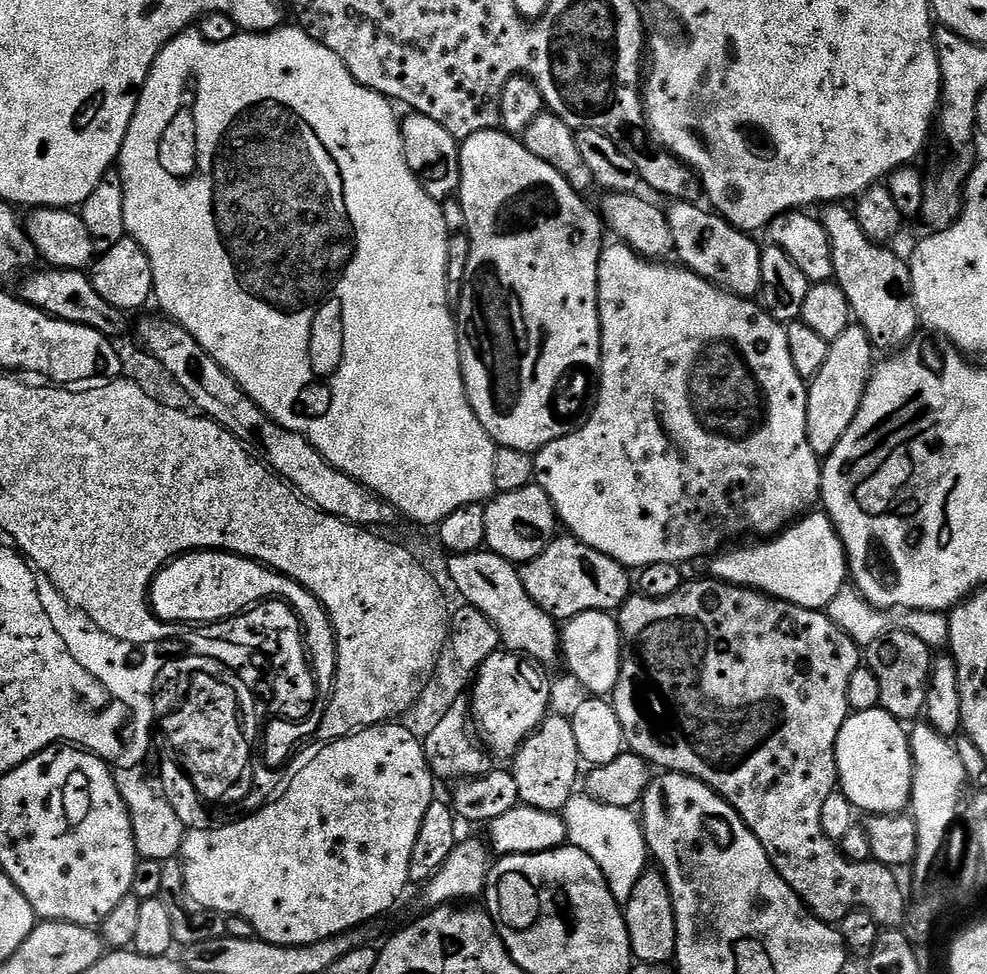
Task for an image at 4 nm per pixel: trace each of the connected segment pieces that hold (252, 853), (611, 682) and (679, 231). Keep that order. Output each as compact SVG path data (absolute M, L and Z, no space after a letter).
M385 722L364 728L362 734L358 734L358 738L353 741L335 742L333 749L315 757L312 766L305 772L298 773L294 781L286 784L274 806L258 808L251 814L241 815L244 817L233 824L185 831L184 841L178 844L178 859L184 867L186 890L190 898L194 898L194 902L199 902L225 918L246 918L246 922L254 926L259 939L271 944L281 944L284 948L302 948L306 944L322 942L331 936L349 932L360 924L379 921L383 912L388 912L395 906L396 899L404 892L404 887L409 887L410 854L414 854L414 842L418 839L418 830L422 830L422 818L426 818L426 810L430 810L434 799L432 784L434 785L434 777L426 762L424 745L414 734L410 734L410 730L404 728L403 723Z
M583 612L573 616L560 632L562 664L572 671L572 676L585 688L585 693L596 698L611 697L618 686L620 673L620 626L615 615L607 612Z
M676 202L673 208L667 209L668 221L670 222L670 234L674 234L674 252L678 257L680 255L679 263L685 268L689 268L694 274L698 274L703 280L708 280L711 284L716 284L720 288L726 289L728 292L733 292L735 296L743 296L745 298L756 298L760 295L760 283L762 282L762 244L756 241L749 233L741 232L729 220L725 220L723 216L717 214L715 211L709 210L707 207L699 208L696 204L684 204L688 202Z

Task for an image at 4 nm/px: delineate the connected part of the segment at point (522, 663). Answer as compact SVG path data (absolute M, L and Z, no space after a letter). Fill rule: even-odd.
M501 650L490 654L475 673L470 688L470 720L479 743L493 757L515 756L525 738L531 736L544 717L549 715L548 703L552 700L552 692L548 689L547 678L540 676L539 671L541 669L523 655Z

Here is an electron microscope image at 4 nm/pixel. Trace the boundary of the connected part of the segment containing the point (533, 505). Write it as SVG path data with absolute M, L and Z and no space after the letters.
M535 482L527 484L522 490L499 493L485 507L484 513L486 514L487 547L502 558L513 562L527 562L538 554L542 554L542 550L546 550L548 543L557 535L558 517L556 515L556 507L550 502L546 490L542 490L540 485Z

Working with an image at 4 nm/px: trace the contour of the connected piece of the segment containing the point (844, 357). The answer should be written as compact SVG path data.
M849 326L836 340L828 345L826 362L822 362L822 370L808 384L808 405L806 406L806 438L810 450L821 458L826 458L838 446L842 434L850 430L850 422L854 422L854 414L858 414L858 406L862 402L862 394L872 377L874 367L874 349L872 339L866 330L859 326Z

